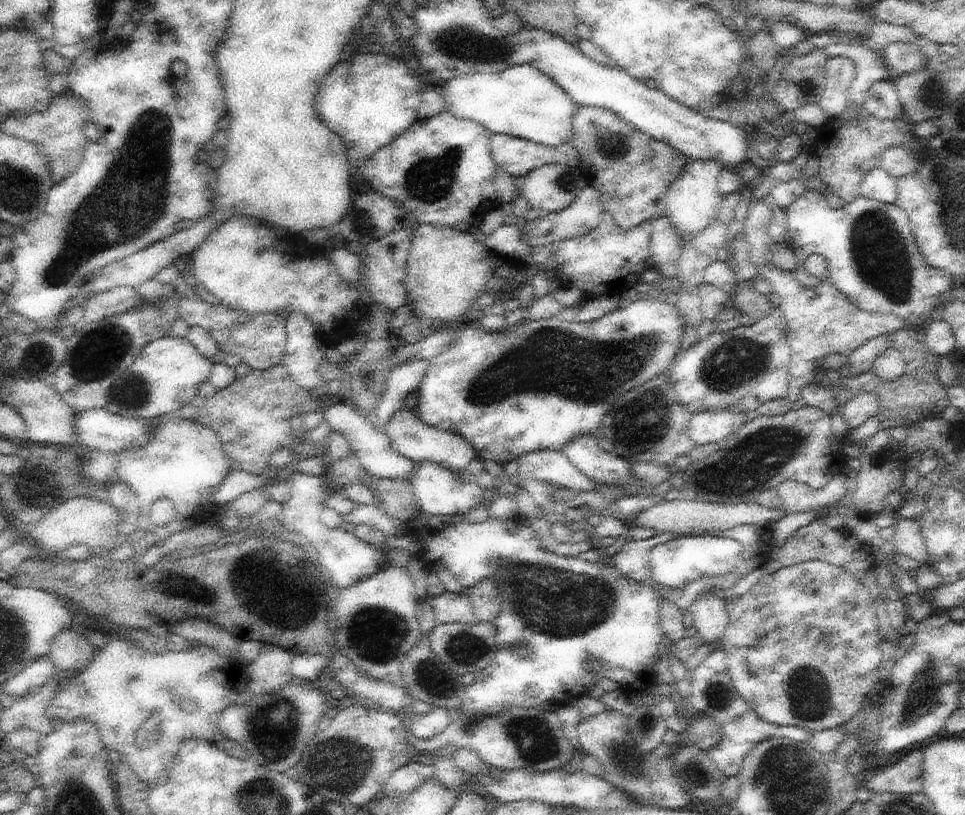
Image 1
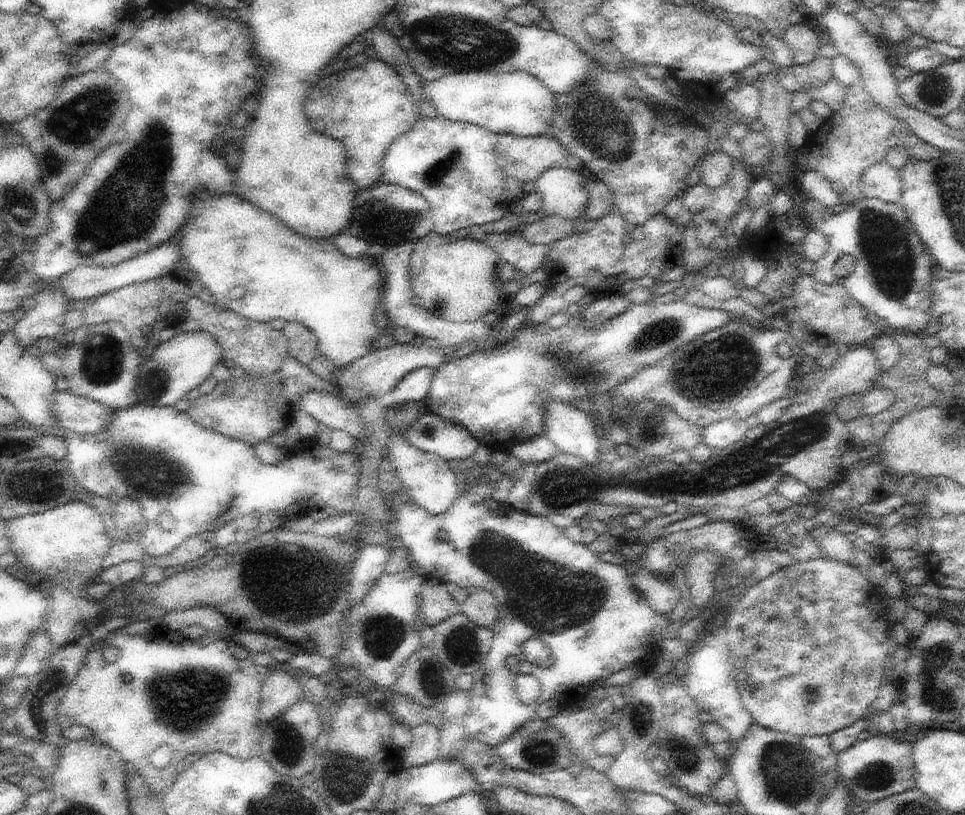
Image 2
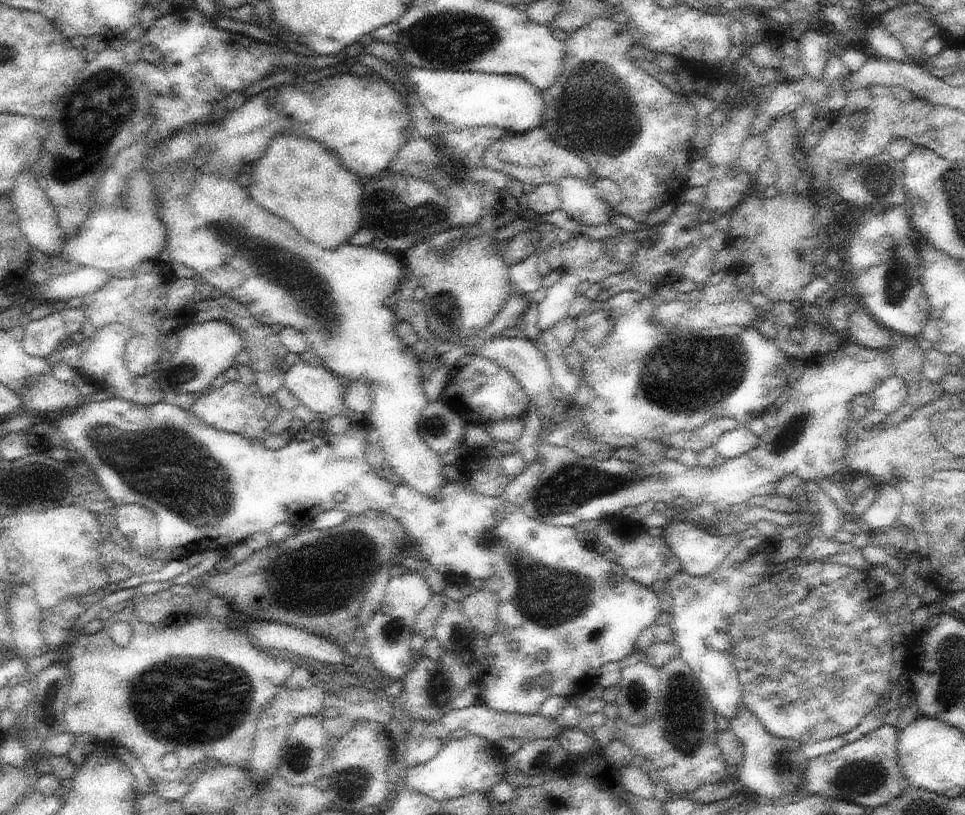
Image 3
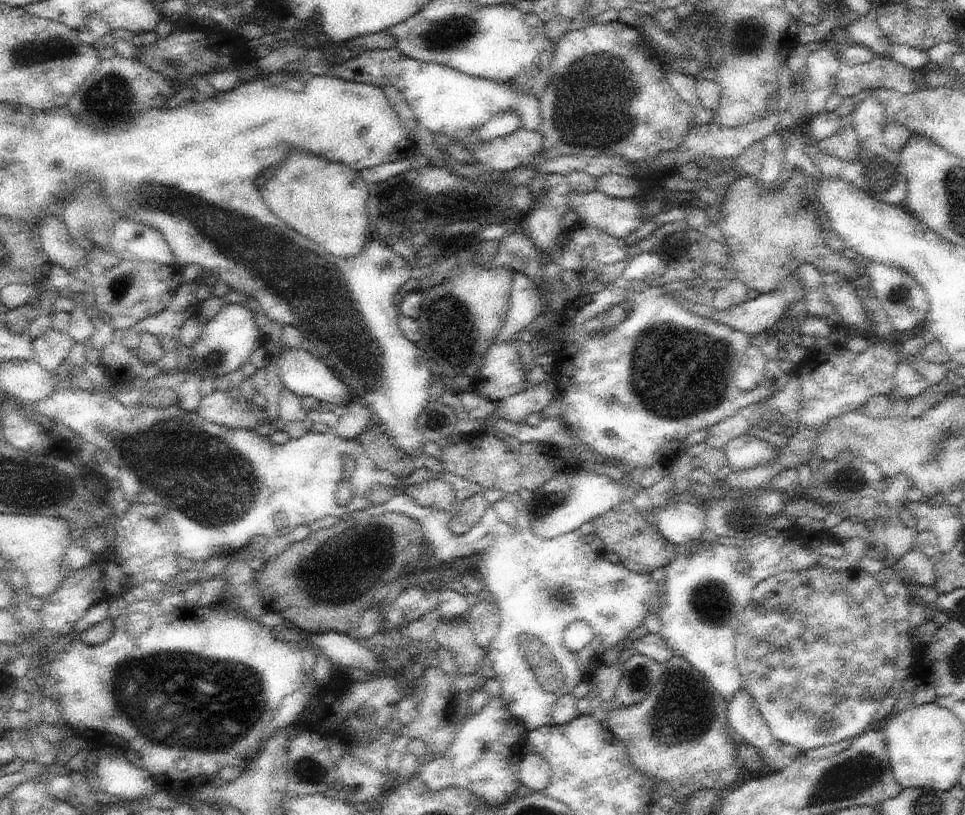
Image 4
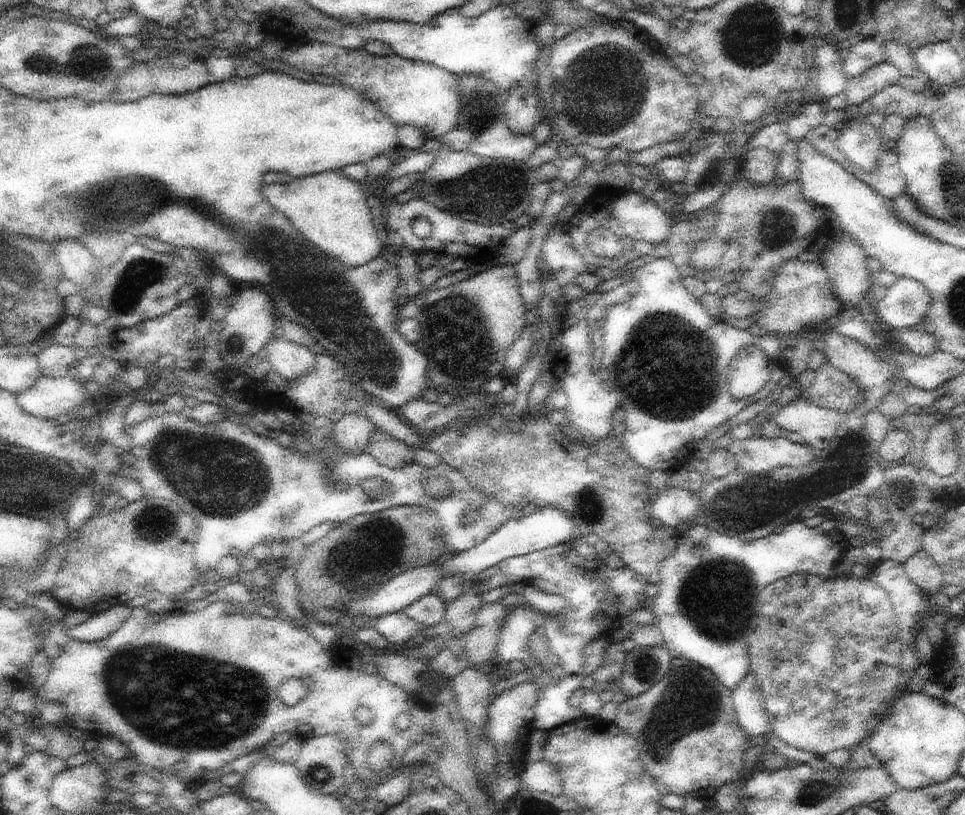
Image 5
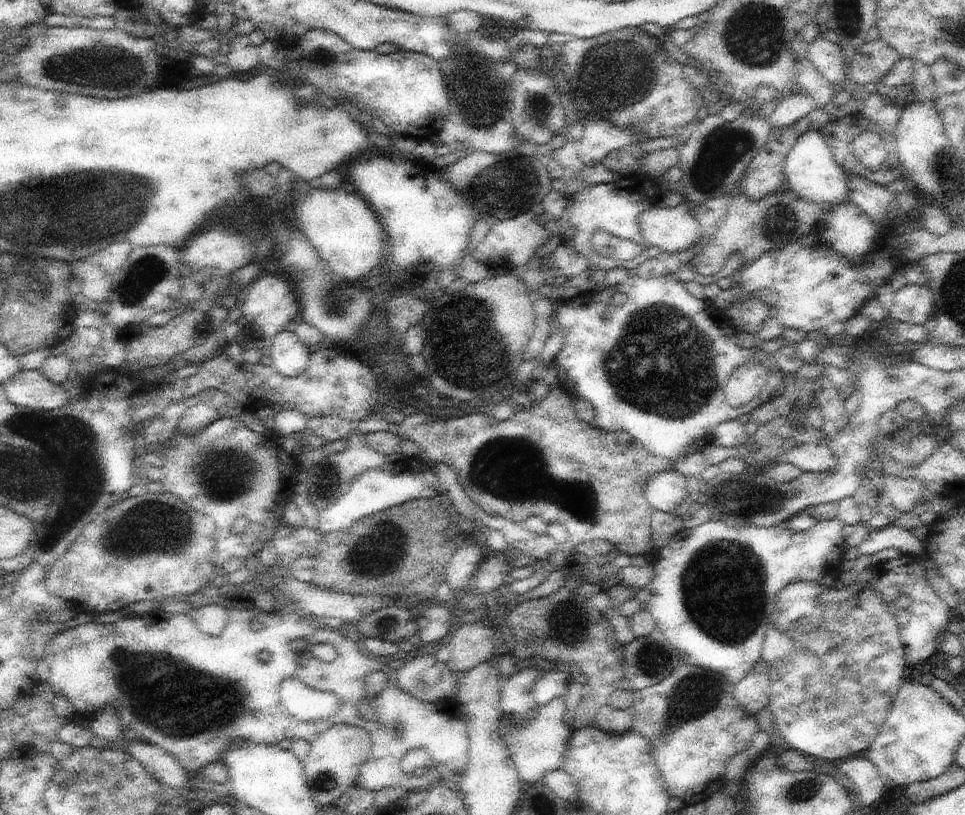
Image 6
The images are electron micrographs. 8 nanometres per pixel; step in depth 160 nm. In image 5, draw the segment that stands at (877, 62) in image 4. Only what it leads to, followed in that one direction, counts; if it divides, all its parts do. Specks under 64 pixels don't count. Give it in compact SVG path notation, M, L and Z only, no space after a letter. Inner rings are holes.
M887 60L869 68L860 78L848 78L845 96L848 106L861 104L871 96L882 92L890 85L895 85L903 76L899 67Z

